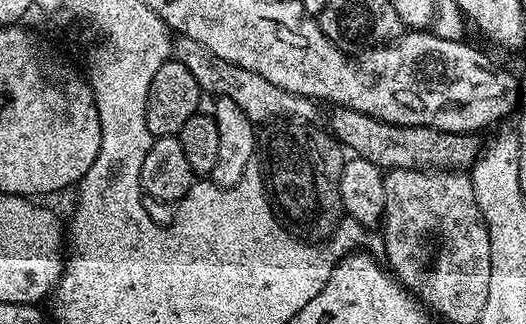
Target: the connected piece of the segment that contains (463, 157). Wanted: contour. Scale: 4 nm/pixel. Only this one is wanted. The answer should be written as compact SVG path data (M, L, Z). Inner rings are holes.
M339 106L333 107L332 112L328 116L328 124L326 123L326 128L331 135L335 136L337 140L340 141L341 145L349 153L366 158L366 162L374 162L382 170L391 170L393 168L422 168L425 170L468 170L471 169L472 165L476 163L481 151L482 144L481 141L476 141L477 137L475 135L466 132L443 132L442 130L434 130L433 128L415 128L414 126L402 126L401 124L388 124L384 120L379 120L374 118L370 114L362 114L358 110L353 108L341 108Z

